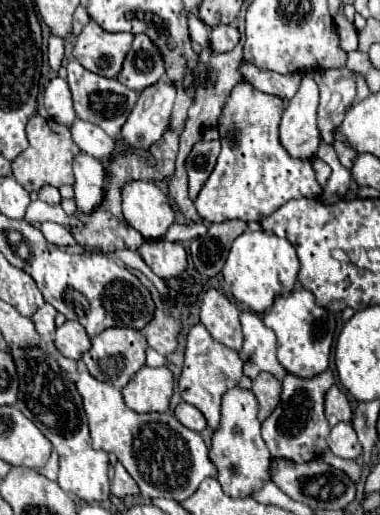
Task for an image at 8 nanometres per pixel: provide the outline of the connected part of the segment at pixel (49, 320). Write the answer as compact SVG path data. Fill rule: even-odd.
M44 303L34 315L32 315L32 321L36 325L36 331L38 335L54 335L54 319L56 319L58 311L50 305L50 303Z

